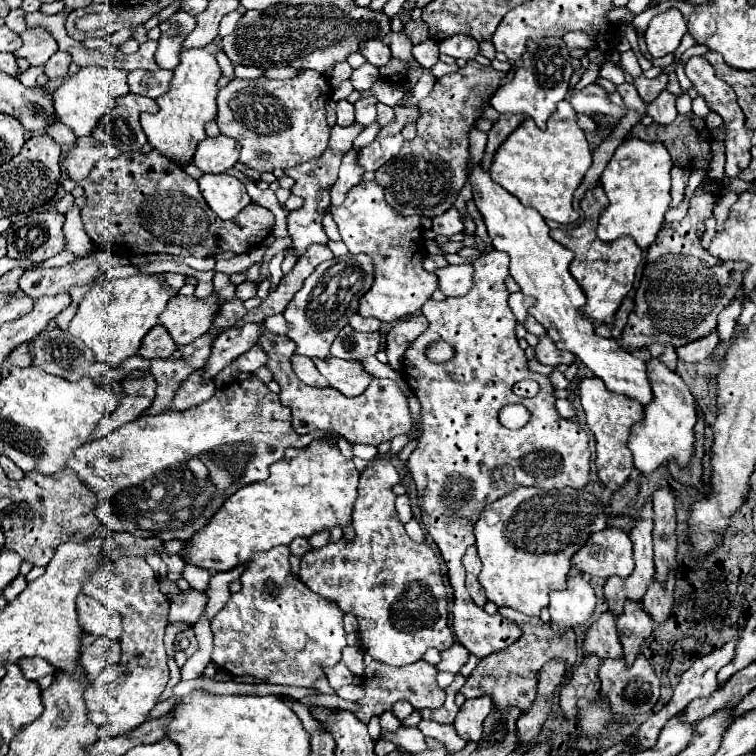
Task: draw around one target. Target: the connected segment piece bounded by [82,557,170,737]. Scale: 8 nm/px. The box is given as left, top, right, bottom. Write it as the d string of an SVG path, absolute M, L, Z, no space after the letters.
M122 557L116 561L108 560L90 577L82 589L86 595L98 599L100 603L112 607L122 617L122 659L116 665L118 679L108 683L106 697L96 699L98 711L108 717L106 735L130 733L142 725L150 709L158 703L166 683L168 683L168 665L164 649L164 629L168 625L170 599L160 591L158 577L144 561L144 557Z

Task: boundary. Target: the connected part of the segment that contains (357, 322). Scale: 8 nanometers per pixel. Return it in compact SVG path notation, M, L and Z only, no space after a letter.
M354 313L354 315L348 319L348 325L350 325L352 329L356 329L356 331L362 331L362 333L372 333L372 331L378 331L378 329L380 329L380 321L378 321L378 319L372 319L372 317L364 319L364 317L360 317L358 313Z

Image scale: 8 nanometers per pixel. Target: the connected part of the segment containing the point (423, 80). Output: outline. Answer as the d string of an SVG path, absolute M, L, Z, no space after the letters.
M424 69L422 77L420 77L420 79L418 79L418 83L414 85L414 95L412 95L412 99L408 99L408 101L406 101L406 105L412 105L412 103L422 101L422 99L432 91L434 81L436 81L436 77L434 77L428 69Z

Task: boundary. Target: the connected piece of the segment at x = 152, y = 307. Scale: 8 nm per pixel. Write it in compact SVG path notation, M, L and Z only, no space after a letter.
M132 275L126 279L108 279L96 283L84 299L78 303L78 311L68 325L68 331L80 337L96 355L98 361L118 367L124 359L138 353L144 335L158 323L158 315L164 311L170 289L158 275Z

